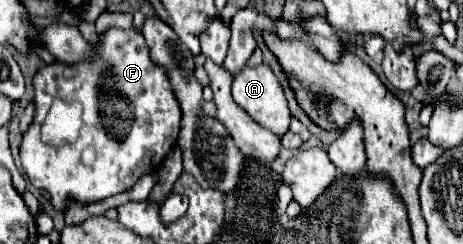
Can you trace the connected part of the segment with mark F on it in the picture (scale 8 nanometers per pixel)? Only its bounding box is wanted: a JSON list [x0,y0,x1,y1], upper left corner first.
[20,28,180,212]

